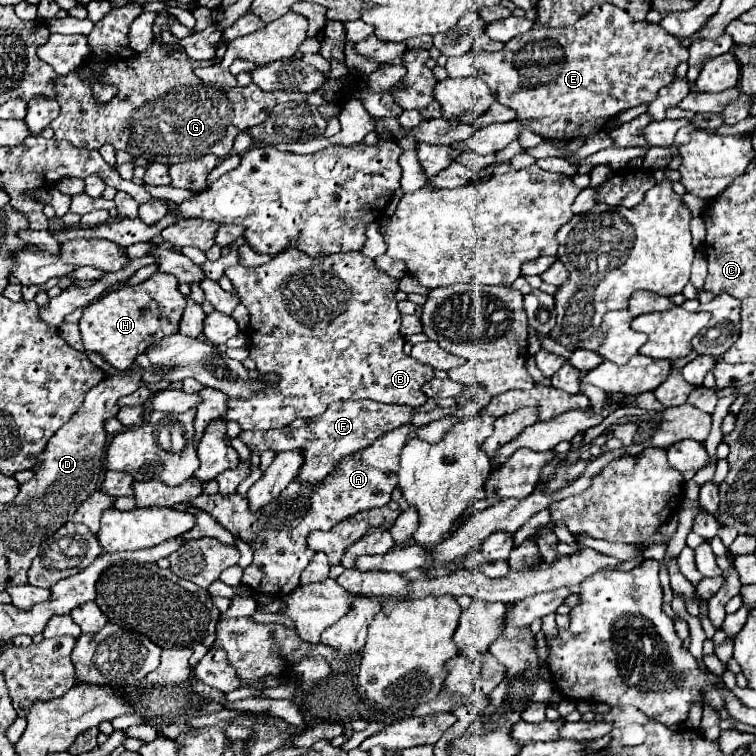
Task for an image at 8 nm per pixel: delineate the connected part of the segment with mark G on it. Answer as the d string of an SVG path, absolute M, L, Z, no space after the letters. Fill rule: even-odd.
M154 41L152 47L146 49L144 53L136 53L130 59L118 59L110 63L106 71L92 73L86 71L86 65L74 69L70 71L70 75L56 79L56 91L60 95L58 97L60 115L50 123L50 127L54 129L54 137L66 139L76 147L84 149L100 149L104 143L110 143L116 149L128 151L130 155L140 155L146 161L160 161L166 165L198 159L206 153L226 157L232 153L232 145L238 131L244 131L252 125L266 121L266 117L278 103L294 99L294 95L286 95L284 91L266 93L258 85L228 89L226 85L204 83L194 75L194 69L198 65L200 63L190 59L186 53L166 53L166 49L160 47L158 41ZM96 81L116 85L118 95L114 95L110 103L98 103L98 99L94 99L92 93L92 83Z

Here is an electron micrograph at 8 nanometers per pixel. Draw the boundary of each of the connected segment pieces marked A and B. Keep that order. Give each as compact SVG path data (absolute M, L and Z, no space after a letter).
M444 417L438 421L430 421L426 425L402 425L390 435L384 435L374 441L368 449L362 453L356 453L352 457L342 459L338 463L334 475L326 477L322 487L316 491L306 491L296 479L280 493L280 497L272 503L268 503L260 513L250 513L248 499L234 495L200 495L196 499L190 499L190 503L206 513L210 513L224 529L232 531L234 535L242 535L246 543L254 547L254 563L244 569L242 583L246 583L257 594L288 595L294 591L294 587L300 585L300 571L312 561L314 551L308 549L306 537L310 531L322 529L328 531L334 523L338 523L344 517L350 517L358 511L372 509L372 507L384 507L390 501L392 491L398 487L398 457L404 447L404 443L410 441L410 435L418 435L422 441L438 443L446 437L450 427L458 421L458 417Z
M286 249L282 253L278 253L274 259L270 259L266 265L260 267L242 267L242 265L234 265L228 267L226 277L232 281L236 293L240 295L240 303L248 309L250 313L250 325L248 325L248 351L250 351L250 359L256 361L258 371L260 373L268 373L274 371L278 373L282 379L280 383L272 385L268 391L262 391L258 395L254 395L252 399L228 399L228 413L226 419L230 421L238 421L240 427L246 429L258 429L258 431L268 431L268 429L278 429L278 427L286 427L290 425L294 419L298 417L316 417L322 415L330 403L338 401L338 399L374 399L374 401L382 401L382 403L398 403L398 405L410 405L410 407L420 407L424 405L424 401L428 399L422 391L422 385L426 385L430 379L434 379L434 369L418 363L416 359L404 355L402 345L404 339L400 335L400 311L396 307L396 299L394 293L398 291L398 279L392 279L388 275L384 275L382 271L376 269L374 261L364 257L360 251L354 253L338 253L338 255L328 255L328 257L320 257L320 259L312 259L306 253L298 251L298 249Z

